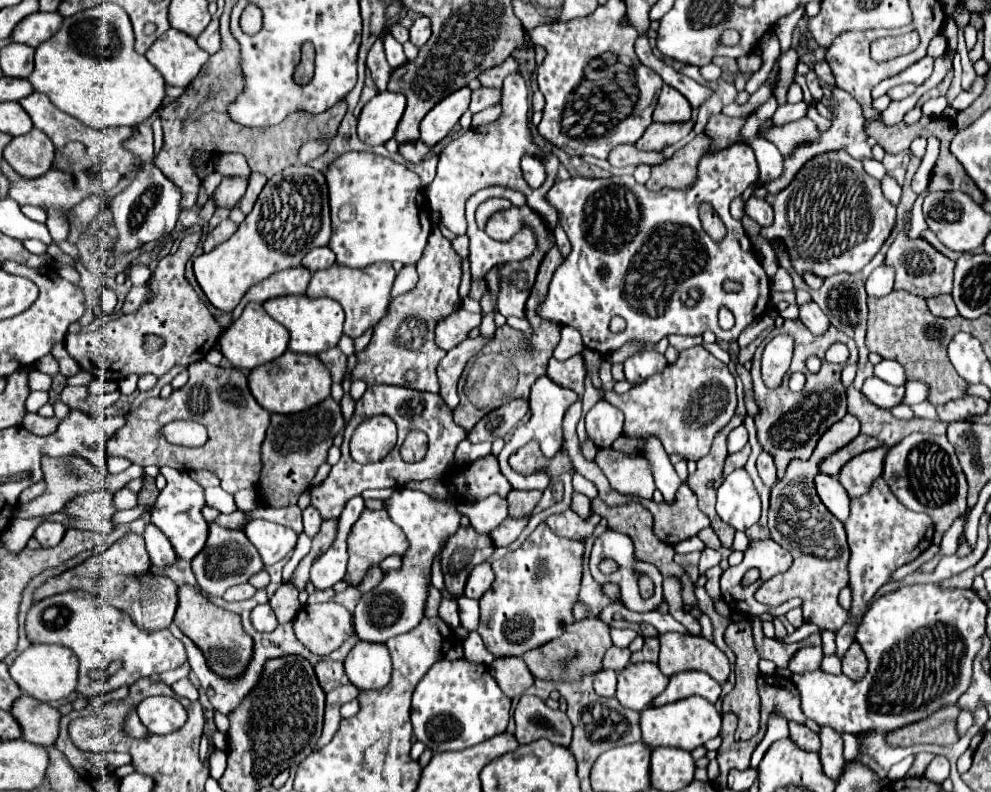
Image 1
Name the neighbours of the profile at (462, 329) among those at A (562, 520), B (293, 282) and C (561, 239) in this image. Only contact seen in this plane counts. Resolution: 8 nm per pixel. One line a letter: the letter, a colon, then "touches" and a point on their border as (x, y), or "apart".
A: apart
B: apart
C: apart

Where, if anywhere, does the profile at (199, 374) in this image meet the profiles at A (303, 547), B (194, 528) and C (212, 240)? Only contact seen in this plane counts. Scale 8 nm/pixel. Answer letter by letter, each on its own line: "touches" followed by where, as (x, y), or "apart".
A: apart
B: touches (173, 468)
C: apart

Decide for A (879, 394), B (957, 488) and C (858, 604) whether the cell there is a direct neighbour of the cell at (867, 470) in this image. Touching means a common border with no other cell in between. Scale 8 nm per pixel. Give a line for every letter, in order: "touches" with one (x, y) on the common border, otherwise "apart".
A: apart
B: touches (882, 461)
C: touches (867, 490)

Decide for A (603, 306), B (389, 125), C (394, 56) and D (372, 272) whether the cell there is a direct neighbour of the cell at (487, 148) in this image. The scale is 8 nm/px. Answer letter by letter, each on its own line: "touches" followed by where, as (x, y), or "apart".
A: touches (551, 202)
B: apart
C: apart
D: apart

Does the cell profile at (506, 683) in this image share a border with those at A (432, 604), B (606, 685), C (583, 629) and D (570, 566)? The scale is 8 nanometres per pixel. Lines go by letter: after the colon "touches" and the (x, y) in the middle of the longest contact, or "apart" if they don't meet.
A: apart
B: apart
C: touches (528, 667)
D: touches (509, 656)

